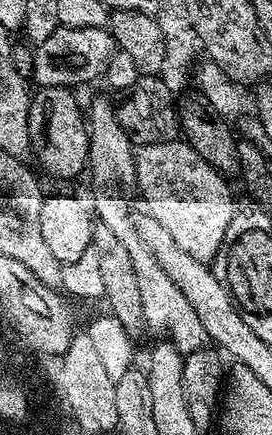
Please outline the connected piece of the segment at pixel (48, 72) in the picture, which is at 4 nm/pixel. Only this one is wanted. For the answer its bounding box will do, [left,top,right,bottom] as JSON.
[32,25,118,89]

